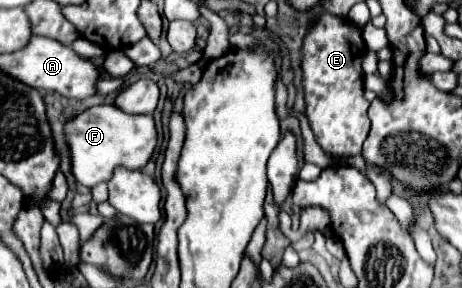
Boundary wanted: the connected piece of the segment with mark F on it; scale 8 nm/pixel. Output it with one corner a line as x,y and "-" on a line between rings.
100,104
84,110
64,124
64,138
70,150
70,164
76,184
92,188
108,182
116,166
130,170
144,168
156,146
156,128
150,114
126,114
114,104

